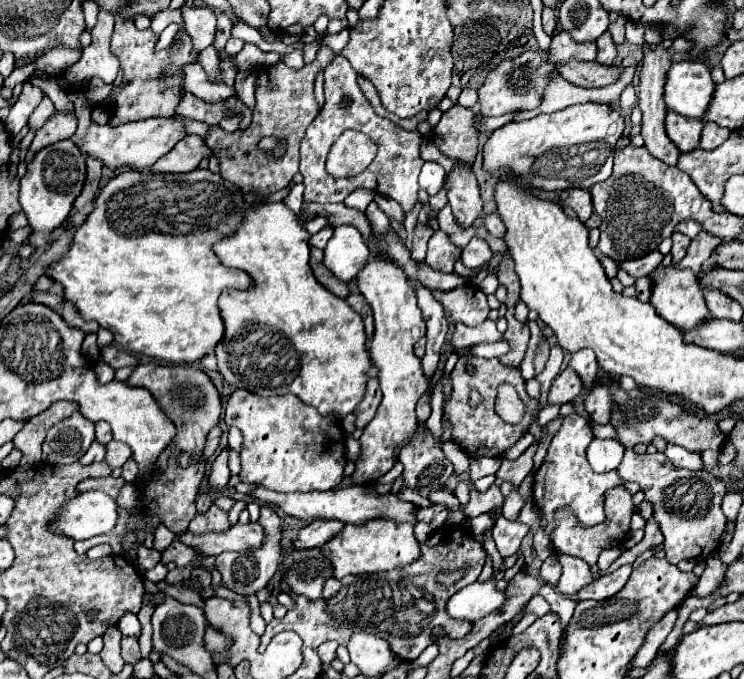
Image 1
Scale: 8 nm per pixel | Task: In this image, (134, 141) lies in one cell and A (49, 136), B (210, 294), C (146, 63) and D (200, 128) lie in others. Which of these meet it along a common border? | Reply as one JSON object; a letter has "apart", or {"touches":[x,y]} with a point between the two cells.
{"A":{"touches":[76,124]},"B":{"touches":[138,170]},"C":{"touches":[139,120]},"D":{"touches":[181,122]}}

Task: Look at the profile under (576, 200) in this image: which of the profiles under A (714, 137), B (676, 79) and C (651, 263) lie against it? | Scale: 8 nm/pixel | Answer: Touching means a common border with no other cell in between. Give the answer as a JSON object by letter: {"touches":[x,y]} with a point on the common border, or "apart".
{"A":"apart","B":"apart","C":"apart"}

